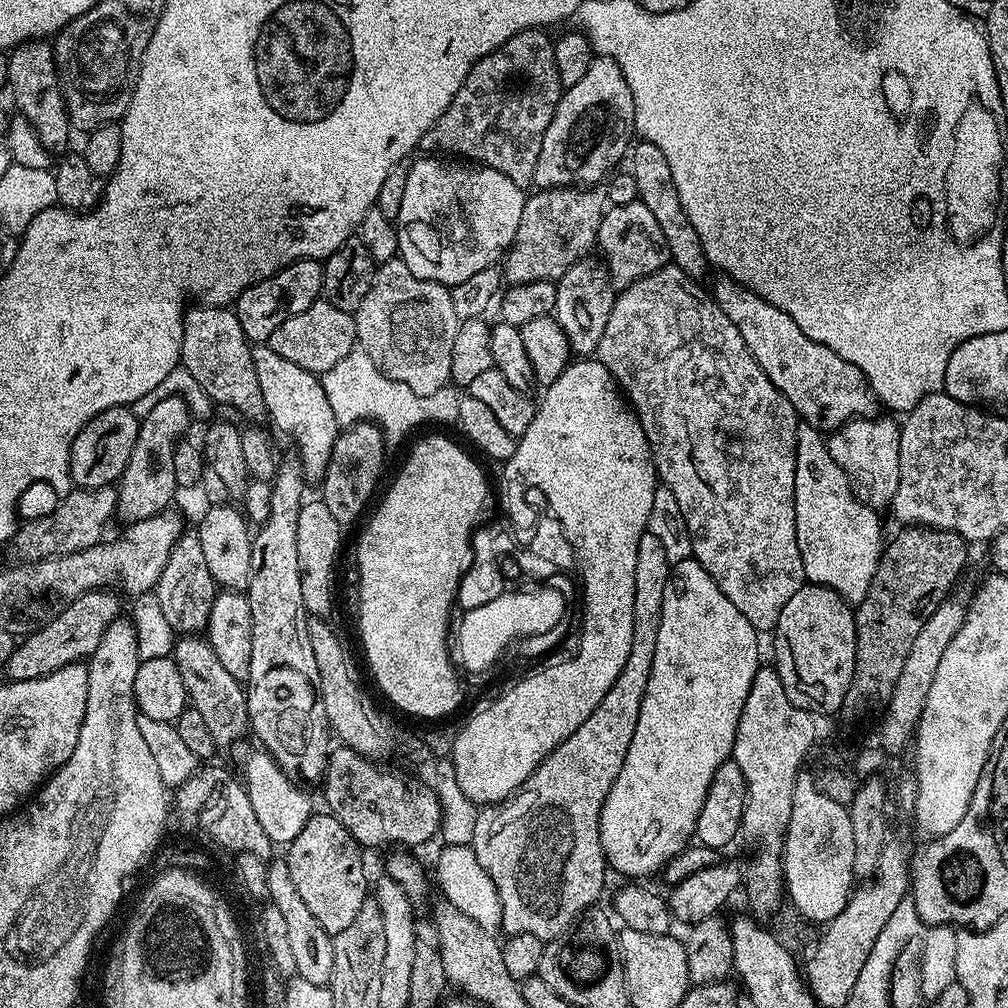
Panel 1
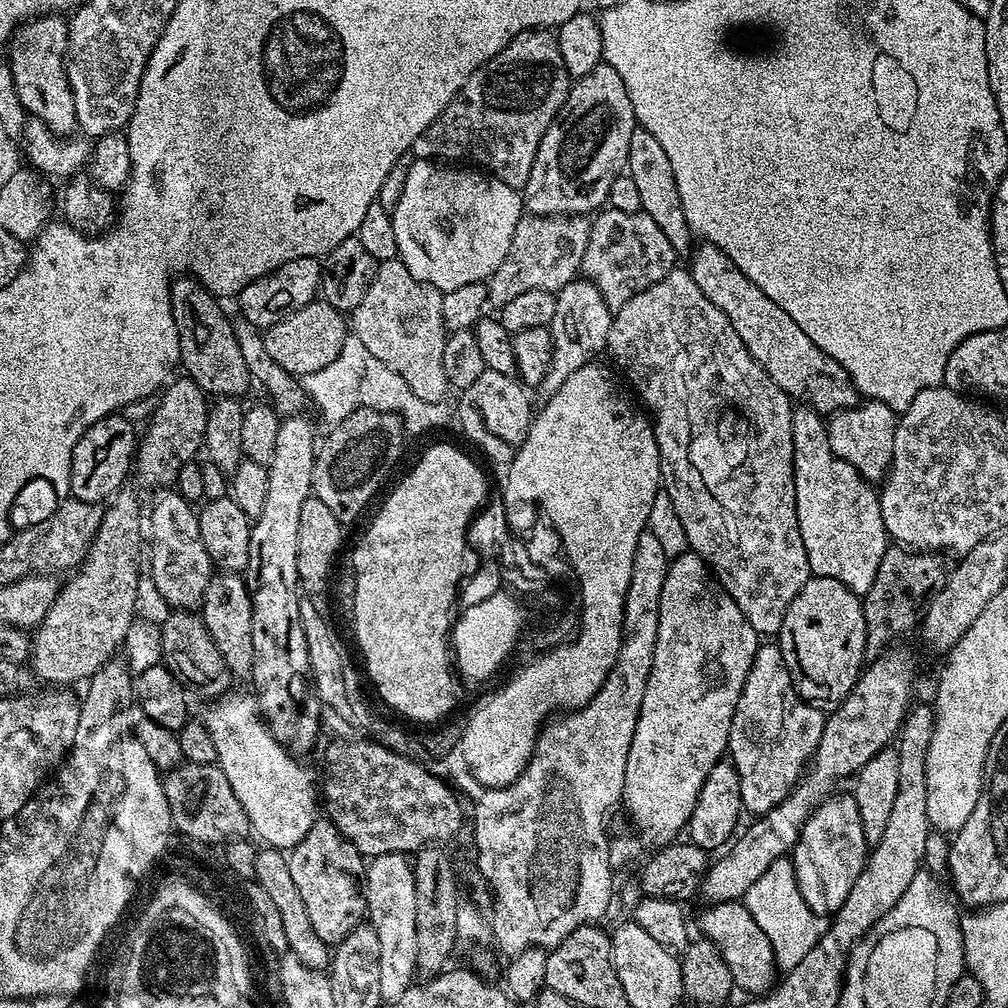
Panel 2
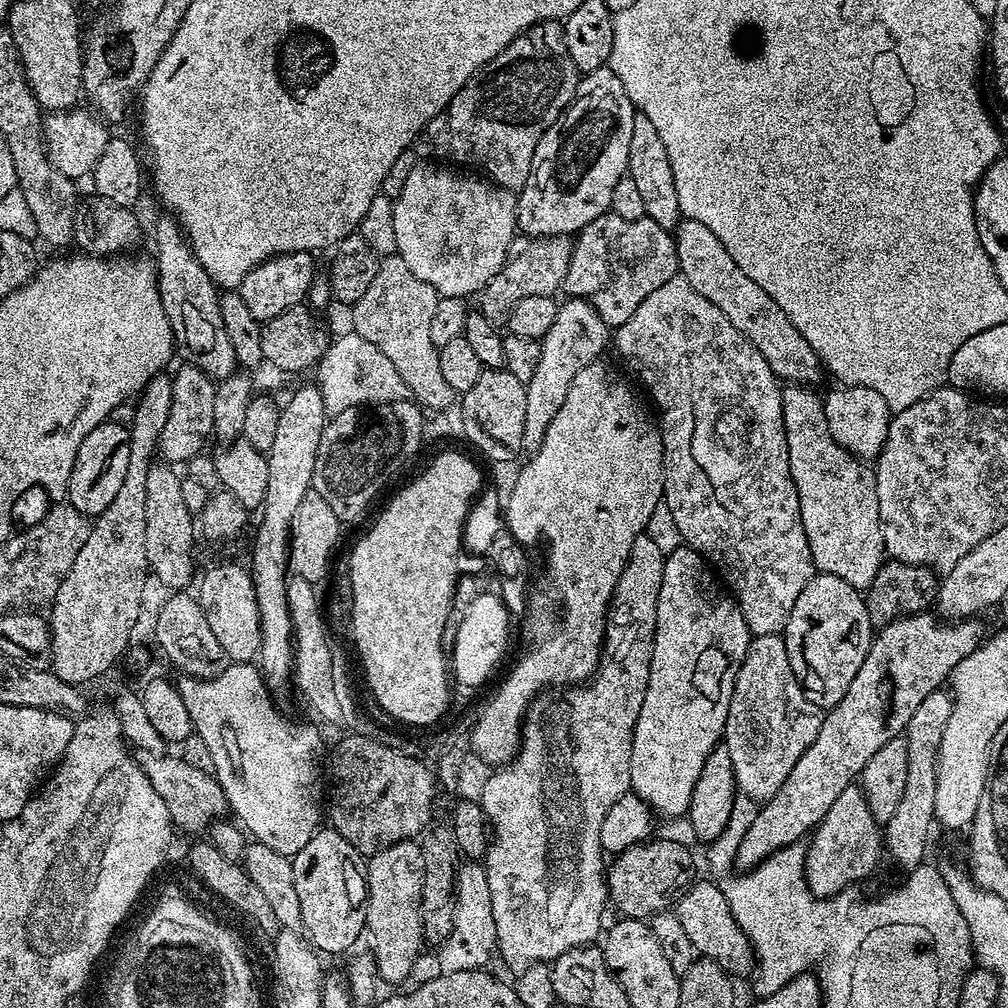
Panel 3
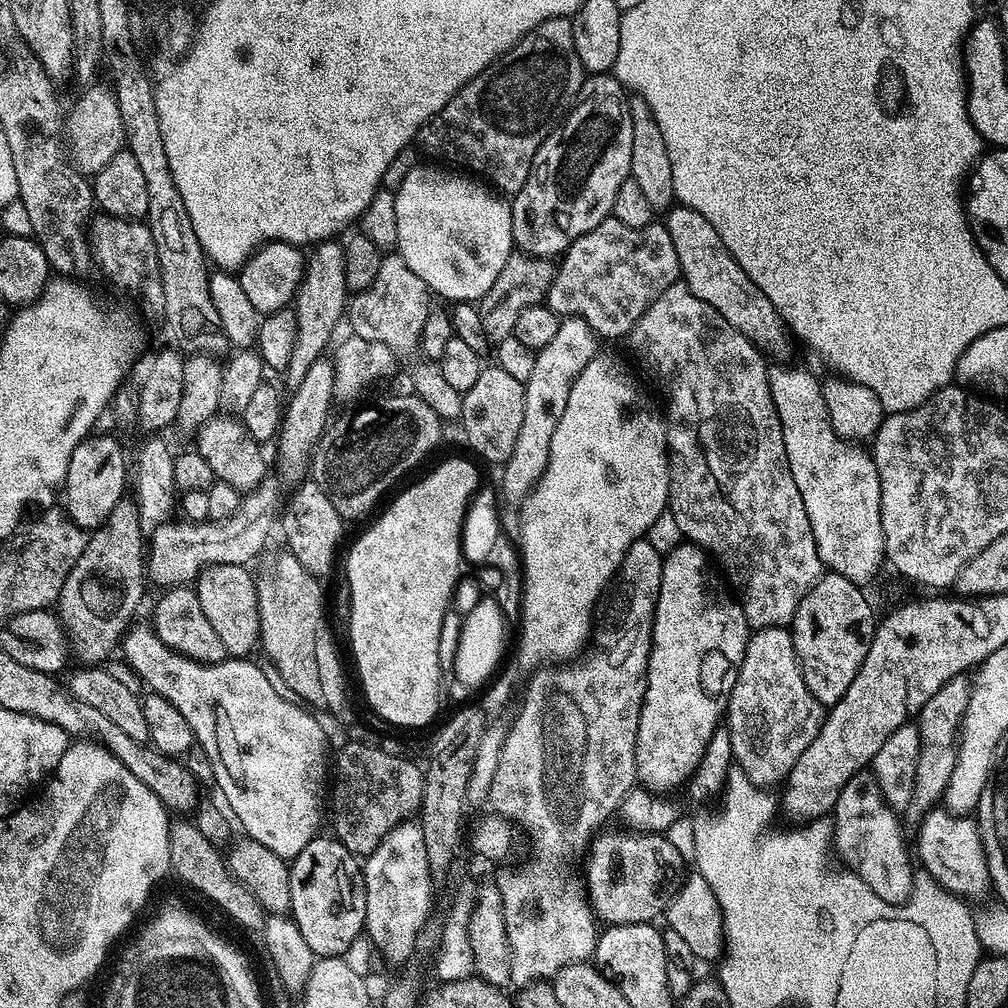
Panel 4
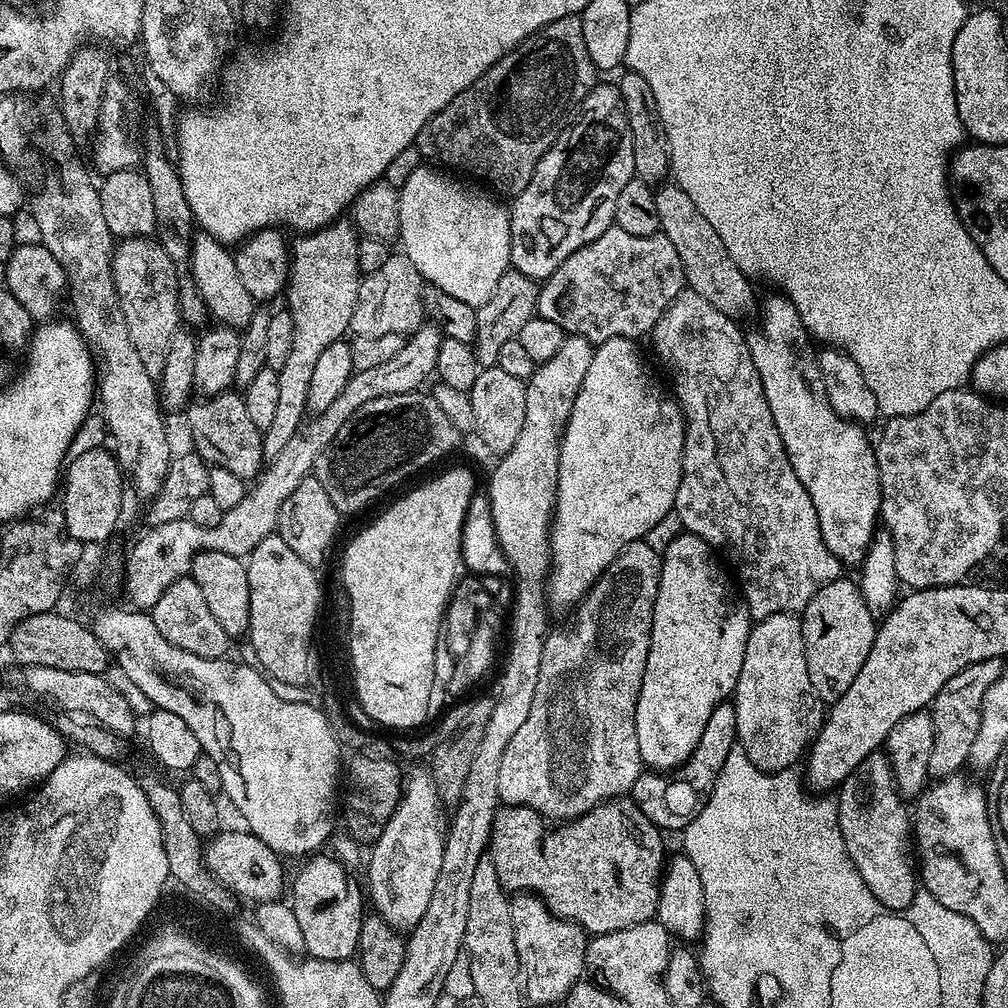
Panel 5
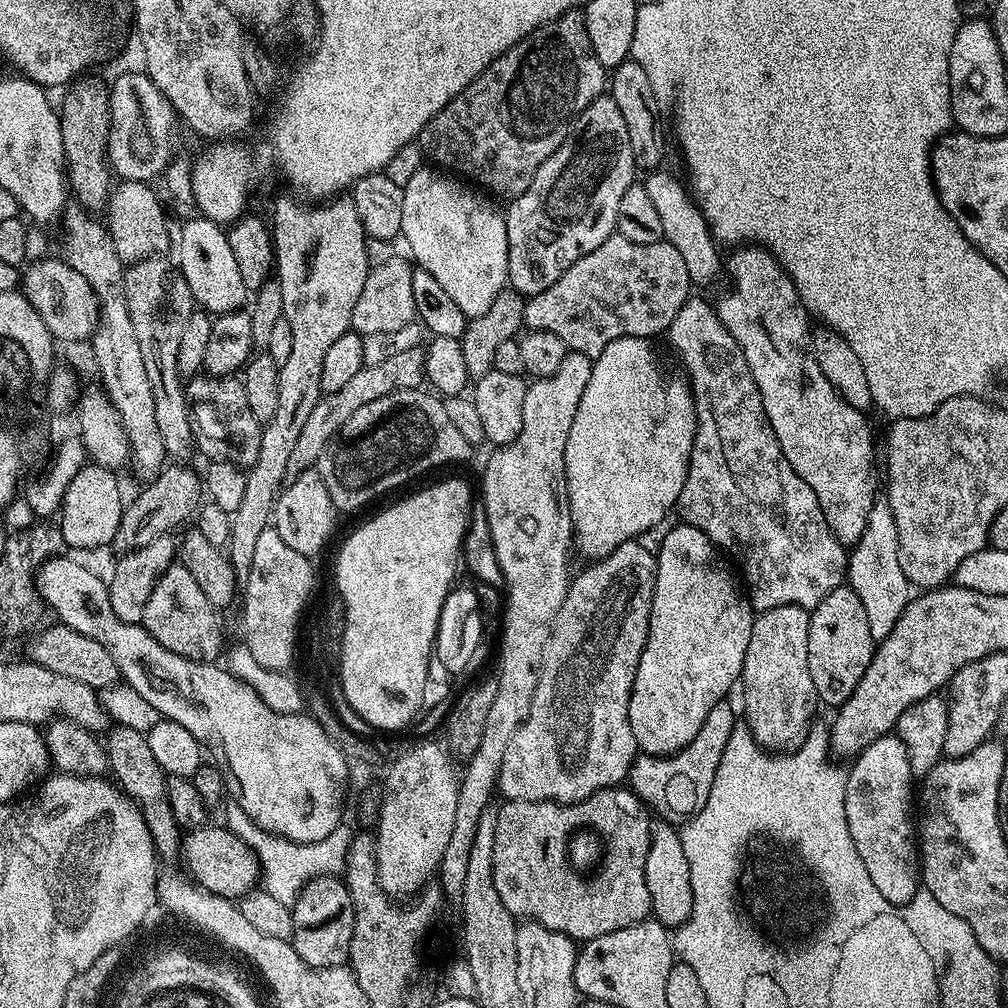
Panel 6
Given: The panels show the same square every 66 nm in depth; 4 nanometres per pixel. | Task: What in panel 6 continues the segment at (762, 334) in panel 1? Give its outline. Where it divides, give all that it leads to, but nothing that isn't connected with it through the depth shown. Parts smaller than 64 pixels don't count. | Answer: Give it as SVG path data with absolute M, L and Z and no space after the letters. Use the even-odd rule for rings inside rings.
M652 170L645 175L648 177L643 177L646 195L655 206L658 219L662 221L664 239L674 246L674 250L678 250L678 254L682 254L693 285L708 284L722 276L722 256L720 260L719 252L721 249L712 235L712 229L708 226L707 217L700 211L685 181L683 179L680 181L672 172L664 171Z

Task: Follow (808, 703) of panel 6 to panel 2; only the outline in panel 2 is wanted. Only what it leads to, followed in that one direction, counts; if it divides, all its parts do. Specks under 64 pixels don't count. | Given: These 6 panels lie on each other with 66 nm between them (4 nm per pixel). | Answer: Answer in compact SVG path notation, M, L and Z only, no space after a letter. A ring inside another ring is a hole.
M761 643L754 654L750 674L746 674L746 686L742 686L738 706L730 722L730 738L728 739L727 755L734 762L740 779L740 797L744 803L745 813L753 812L751 815L759 818L791 794L792 789L800 783L810 757L818 750L818 742L822 742L825 719L825 713L807 704L797 694L796 687L793 686L790 678L790 670L782 658L779 643Z

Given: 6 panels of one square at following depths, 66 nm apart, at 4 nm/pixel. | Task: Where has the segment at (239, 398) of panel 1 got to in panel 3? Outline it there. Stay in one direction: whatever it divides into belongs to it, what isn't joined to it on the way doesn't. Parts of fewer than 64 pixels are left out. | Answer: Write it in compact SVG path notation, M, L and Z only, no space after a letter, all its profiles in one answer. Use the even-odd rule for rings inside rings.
M163 214L156 220L152 228L152 240L156 243L156 281L162 298L162 310L166 310L166 318L170 318L170 330L174 348L184 355L187 363L198 366L212 380L217 382L230 378L237 372L234 345L226 335L226 326L222 322L220 309L221 293L216 284L202 270L202 264L192 253L183 228L176 223L171 215Z

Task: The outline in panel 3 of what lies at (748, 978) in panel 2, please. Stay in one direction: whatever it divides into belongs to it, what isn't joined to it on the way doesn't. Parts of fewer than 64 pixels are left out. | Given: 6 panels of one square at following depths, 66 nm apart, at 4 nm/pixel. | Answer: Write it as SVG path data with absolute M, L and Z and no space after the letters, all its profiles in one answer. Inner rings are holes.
M703 878L697 879L685 896L675 901L674 911L678 922L682 922L682 930L686 930L690 942L703 959L718 962L718 966L722 966L736 978L747 972L749 975L755 969L756 954L752 951L752 943L732 917L726 894L719 883L716 885Z

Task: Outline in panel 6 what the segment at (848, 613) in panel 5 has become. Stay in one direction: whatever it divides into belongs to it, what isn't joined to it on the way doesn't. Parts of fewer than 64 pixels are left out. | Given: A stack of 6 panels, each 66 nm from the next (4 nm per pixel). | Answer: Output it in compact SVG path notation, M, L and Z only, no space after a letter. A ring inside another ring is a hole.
M841 586L830 590L818 606L810 612L810 638L808 639L808 661L810 662L810 678L814 678L814 690L819 703L839 706L854 694L858 682L862 682L862 674L866 674L866 666L870 666L872 654L876 651L877 641L872 639L870 625L866 619L866 609L854 594L854 590L847 586Z

